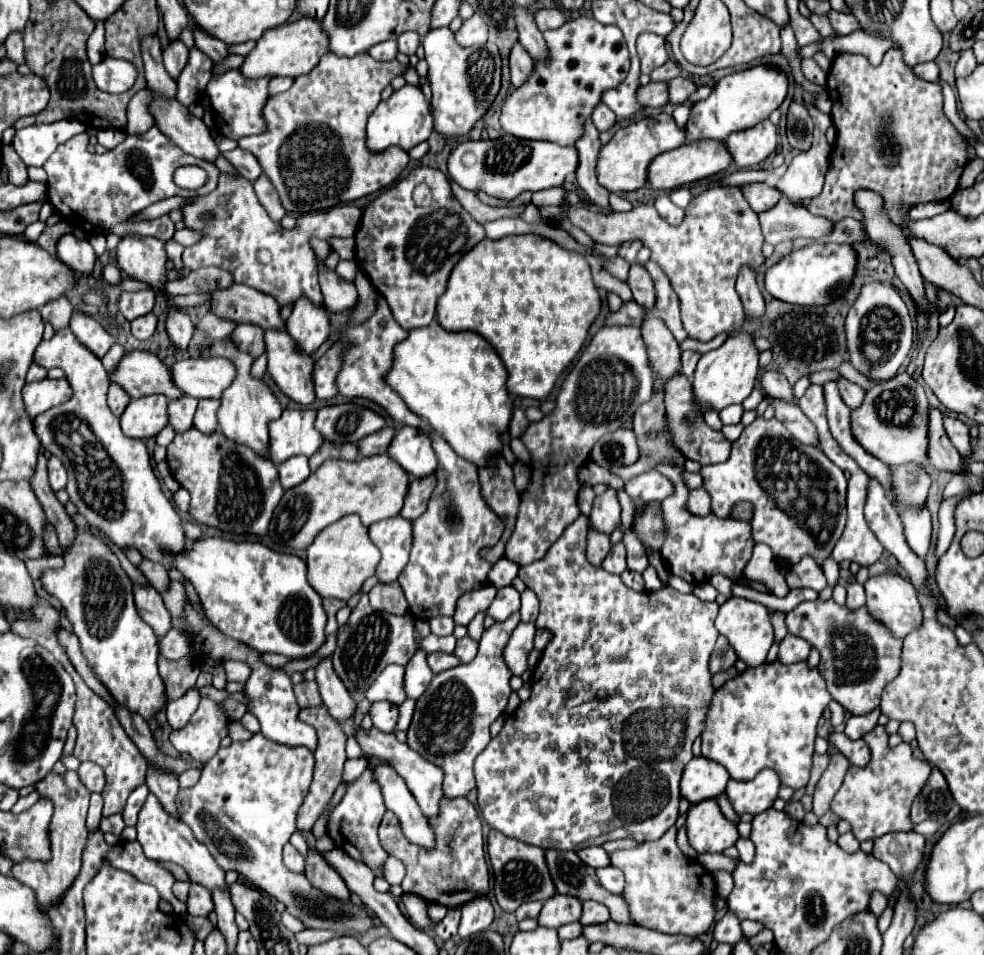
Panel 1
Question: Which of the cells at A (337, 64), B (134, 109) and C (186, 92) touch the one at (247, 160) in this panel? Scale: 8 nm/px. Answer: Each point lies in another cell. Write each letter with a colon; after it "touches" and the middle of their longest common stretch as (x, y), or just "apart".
A: touches (253, 156)
B: apart
C: apart

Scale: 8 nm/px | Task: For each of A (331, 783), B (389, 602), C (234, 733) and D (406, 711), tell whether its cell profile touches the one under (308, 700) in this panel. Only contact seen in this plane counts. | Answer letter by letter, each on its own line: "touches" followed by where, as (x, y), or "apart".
A: touches (310, 706)
B: apart
C: apart
D: apart

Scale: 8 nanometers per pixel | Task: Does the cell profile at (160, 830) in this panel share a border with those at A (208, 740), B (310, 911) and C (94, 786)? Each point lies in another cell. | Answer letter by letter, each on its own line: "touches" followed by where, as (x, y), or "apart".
A: apart
B: touches (202, 844)
C: apart

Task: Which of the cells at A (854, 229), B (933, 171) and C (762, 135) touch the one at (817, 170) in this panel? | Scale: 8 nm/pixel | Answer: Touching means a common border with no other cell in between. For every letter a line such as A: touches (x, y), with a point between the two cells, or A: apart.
A: apart
B: touches (823, 183)
C: apart

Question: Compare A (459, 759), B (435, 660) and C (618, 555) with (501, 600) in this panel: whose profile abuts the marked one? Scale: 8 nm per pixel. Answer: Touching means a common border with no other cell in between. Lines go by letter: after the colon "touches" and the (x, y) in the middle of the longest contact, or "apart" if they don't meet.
A: touches (507, 617)
B: apart
C: apart

